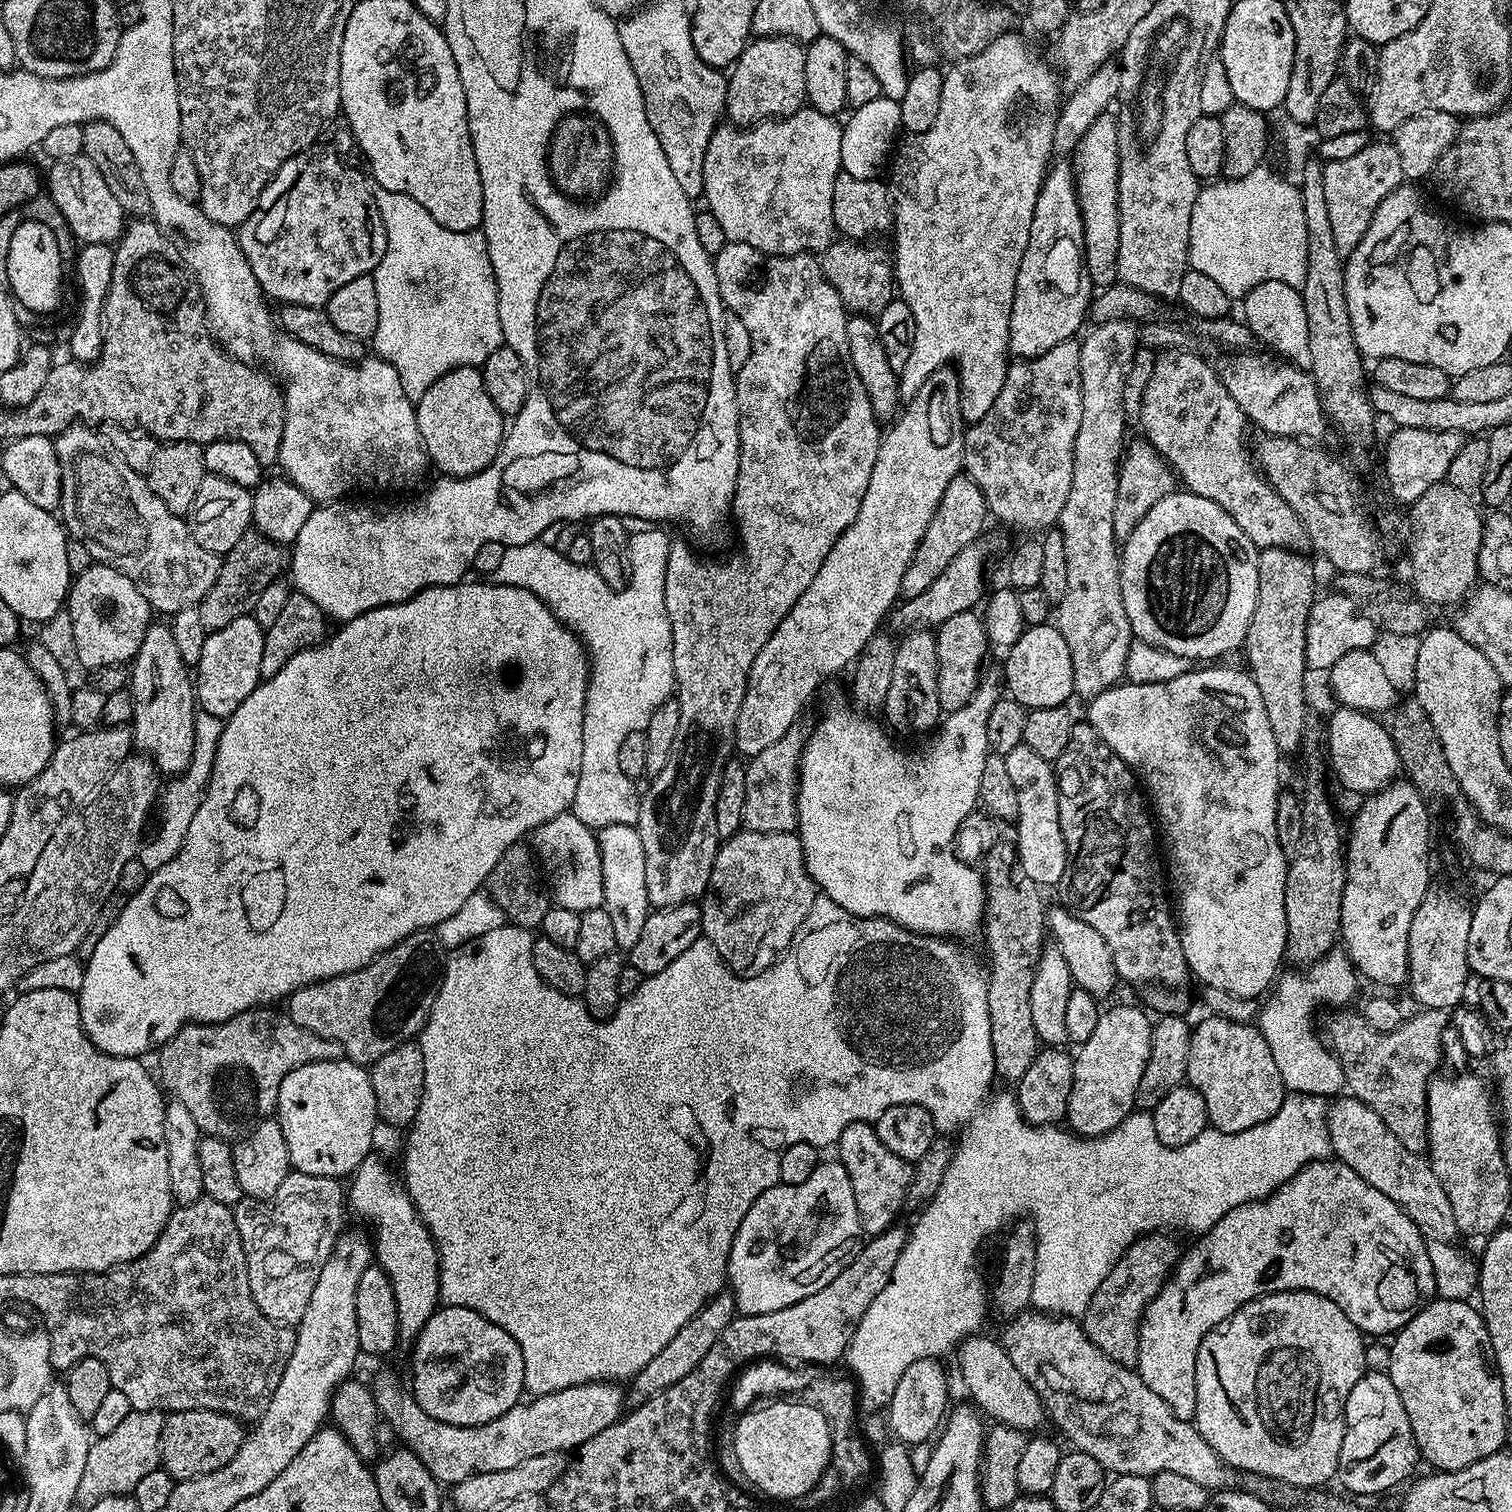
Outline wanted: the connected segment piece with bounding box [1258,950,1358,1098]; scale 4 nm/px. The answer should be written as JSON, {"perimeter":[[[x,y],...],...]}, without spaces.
{"perimeter":[[[1333,950],[1327,956],[1323,956],[1314,964],[1309,964],[1303,970],[1285,971],[1275,981],[1272,1000],[1265,999],[1258,1012],[1258,1027],[1262,1038],[1266,1038],[1266,1046],[1270,1046],[1270,1054],[1274,1054],[1274,1063],[1278,1066],[1278,1074],[1282,1074],[1282,1082],[1288,1092],[1301,1092],[1311,1096],[1336,1098],[1345,1091],[1346,1085],[1342,1066],[1338,1058],[1326,1047],[1325,1041],[1316,1037],[1316,1028],[1312,1025],[1312,1015],[1316,1008],[1323,1004],[1336,1004],[1332,1006],[1348,1006],[1356,996],[1356,980],[1358,973],[1351,960],[1343,951]]]}

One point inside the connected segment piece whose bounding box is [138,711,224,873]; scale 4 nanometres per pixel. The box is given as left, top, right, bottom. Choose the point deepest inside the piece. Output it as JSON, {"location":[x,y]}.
{"location":[177,807]}

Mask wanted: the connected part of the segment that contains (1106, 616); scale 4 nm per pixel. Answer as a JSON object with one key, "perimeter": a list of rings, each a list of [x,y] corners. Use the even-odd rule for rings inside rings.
{"perimeter":[[[1115,320],[1105,324],[1096,324],[1093,332],[1085,340],[1079,341],[1080,373],[1082,374],[1082,423],[1078,425],[1078,438],[1074,438],[1074,478],[1070,482],[1070,495],[1066,498],[1066,506],[1062,506],[1062,514],[1058,521],[1058,530],[1066,546],[1066,594],[1058,601],[1054,612],[1054,623],[1059,628],[1062,638],[1066,638],[1066,646],[1070,646],[1070,662],[1074,662],[1074,693],[1077,697],[1091,698],[1102,694],[1107,688],[1115,688],[1124,680],[1124,672],[1128,669],[1130,646],[1134,643],[1130,618],[1126,618],[1126,606],[1122,602],[1122,586],[1120,585],[1121,549],[1114,534],[1114,502],[1118,494],[1118,478],[1120,477],[1120,461],[1126,447],[1124,427],[1126,421],[1122,410],[1122,386],[1126,382],[1126,374],[1130,374],[1130,366],[1134,362],[1134,354],[1138,347],[1138,328],[1133,321]]]}

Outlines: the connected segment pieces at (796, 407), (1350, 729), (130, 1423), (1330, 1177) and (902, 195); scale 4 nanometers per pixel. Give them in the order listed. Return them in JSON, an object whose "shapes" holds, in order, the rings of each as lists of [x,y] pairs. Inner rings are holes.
{"shapes":[[[[729,242],[714,257],[714,263],[720,299],[724,301],[725,309],[738,314],[746,330],[750,330],[750,358],[746,358],[746,366],[742,366],[742,370],[735,373],[736,405],[740,427],[740,461],[730,516],[731,519],[736,519],[736,532],[740,535],[740,549],[733,556],[726,557],[725,560],[703,560],[690,545],[683,544],[679,538],[676,538],[670,546],[670,556],[666,558],[666,610],[670,614],[670,630],[672,631],[674,678],[676,679],[674,698],[680,704],[678,734],[676,735],[676,743],[680,747],[673,752],[670,762],[666,762],[662,774],[651,777],[649,784],[652,785],[645,792],[643,789],[639,797],[640,816],[635,824],[635,827],[640,830],[639,847],[646,850],[646,894],[649,905],[653,909],[691,904],[699,901],[708,890],[716,849],[722,843],[718,834],[718,826],[714,826],[714,802],[718,798],[720,775],[734,752],[736,711],[742,706],[742,698],[746,694],[750,666],[754,658],[758,658],[758,650],[766,646],[770,634],[774,634],[774,630],[788,615],[794,602],[802,598],[806,586],[814,582],[814,574],[822,570],[822,562],[826,562],[826,554],[830,554],[834,542],[838,542],[838,538],[848,529],[850,522],[858,518],[858,506],[862,506],[862,498],[866,498],[866,486],[870,486],[870,470],[874,470],[882,435],[881,421],[874,414],[870,400],[866,398],[866,390],[863,389],[858,373],[854,370],[854,362],[850,362],[850,342],[846,338],[846,322],[849,313],[842,300],[838,298],[838,292],[830,286],[830,282],[826,282],[820,269],[819,259],[812,254],[768,256],[765,252],[754,250],[754,246]]],[[[1343,706],[1333,707],[1332,717],[1326,724],[1326,758],[1330,772],[1344,788],[1352,792],[1371,794],[1393,783],[1401,771],[1398,750],[1391,731],[1379,724],[1375,715]]],[[[133,1410],[114,1430],[114,1434],[95,1437],[89,1443],[86,1454],[86,1470],[82,1470],[82,1482],[78,1482],[75,1507],[86,1510],[94,1502],[111,1496],[127,1496],[138,1486],[138,1481],[150,1470],[161,1467],[160,1439],[165,1413],[137,1412]]],[[[1335,1158],[1316,1160],[1313,1164],[1306,1165],[1298,1174],[1294,1174],[1294,1178],[1287,1180],[1277,1192],[1270,1193],[1265,1200],[1246,1202],[1230,1210],[1230,1214],[1223,1216],[1209,1232],[1203,1233],[1197,1240],[1200,1241],[1189,1252],[1187,1249],[1176,1261],[1171,1277],[1161,1286],[1160,1293],[1146,1306],[1144,1317],[1140,1320],[1138,1358],[1134,1362],[1135,1371],[1139,1372],[1142,1382],[1146,1382],[1146,1386],[1150,1386],[1150,1390],[1154,1390],[1154,1394],[1158,1394],[1158,1398],[1162,1398],[1162,1402],[1166,1402],[1170,1410],[1174,1410],[1174,1414],[1183,1420],[1195,1421],[1196,1418],[1196,1355],[1202,1338],[1210,1330],[1229,1320],[1246,1302],[1256,1300],[1267,1292],[1302,1290],[1322,1294],[1330,1298],[1330,1302],[1334,1302],[1334,1306],[1338,1306],[1338,1310],[1342,1310],[1342,1314],[1346,1314],[1350,1322],[1354,1322],[1354,1326],[1361,1334],[1367,1334],[1372,1338],[1388,1338],[1405,1328],[1410,1318],[1414,1318],[1414,1314],[1437,1295],[1434,1270],[1431,1268],[1430,1256],[1427,1254],[1424,1233],[1395,1202],[1386,1198],[1386,1194],[1382,1194],[1382,1190],[1374,1190],[1374,1186],[1370,1186],[1358,1173],[1350,1170],[1350,1166]]],[[[1007,32],[1002,38],[996,38],[990,46],[986,46],[986,50],[982,50],[978,54],[957,59],[955,63],[953,63],[956,65],[954,65],[952,69],[947,69],[947,71],[944,72],[942,98],[938,101],[938,118],[934,118],[934,126],[930,126],[930,130],[926,130],[925,132],[911,133],[911,135],[907,137],[908,141],[906,141],[904,145],[901,143],[899,147],[895,149],[894,159],[890,164],[890,169],[892,168],[890,195],[892,197],[892,210],[894,213],[894,233],[896,232],[896,252],[894,248],[894,284],[898,289],[899,299],[904,300],[906,306],[910,306],[910,314],[914,314],[914,342],[910,346],[910,358],[906,358],[906,366],[898,373],[900,378],[900,394],[901,397],[904,398],[915,396],[918,386],[922,386],[922,382],[926,382],[926,378],[930,378],[934,373],[941,371],[941,369],[948,366],[948,363],[953,360],[953,362],[956,363],[957,369],[955,368],[955,371],[958,373],[958,383],[960,385],[960,415],[968,422],[979,422],[986,414],[986,410],[990,410],[990,406],[994,406],[994,398],[998,398],[998,390],[1002,390],[1002,382],[1006,382],[1006,374],[1008,373],[1008,365],[1010,363],[1010,353],[1008,350],[1008,343],[1010,342],[1010,310],[1014,302],[1014,286],[1018,278],[1018,266],[1022,266],[1022,254],[1026,254],[1026,242],[1030,242],[1030,226],[1034,218],[1034,206],[1038,202],[1038,194],[1043,185],[1044,177],[1048,175],[1050,161],[1054,156],[1052,151],[1052,147],[1054,146],[1054,128],[1056,126],[1056,118],[1060,114],[1060,107],[1062,105],[1062,94],[1060,96],[1060,84],[1062,85],[1061,77],[1058,75],[1057,69],[1053,67],[1047,59],[1045,60],[1046,61],[1040,56],[1035,56],[1035,54],[1028,49],[1027,42],[1016,32]]]]}

